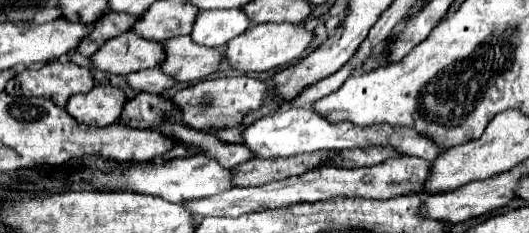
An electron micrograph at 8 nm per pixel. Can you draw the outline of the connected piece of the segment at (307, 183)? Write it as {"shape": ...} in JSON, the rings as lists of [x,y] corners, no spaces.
{"shape":[[[387,159],[373,167],[357,167],[357,169],[339,169],[339,167],[319,167],[319,171],[307,171],[307,175],[293,175],[291,179],[281,179],[275,183],[259,185],[259,187],[241,187],[241,189],[229,189],[213,197],[203,199],[191,199],[183,203],[187,211],[195,217],[239,217],[243,213],[251,211],[263,211],[263,209],[275,209],[275,207],[287,207],[291,203],[303,203],[303,201],[327,201],[335,197],[369,197],[369,199],[391,199],[397,195],[407,193],[421,193],[423,183],[427,179],[431,163],[425,159]]]}

